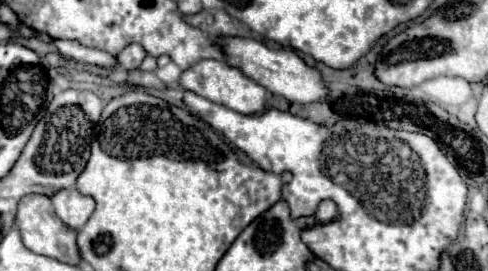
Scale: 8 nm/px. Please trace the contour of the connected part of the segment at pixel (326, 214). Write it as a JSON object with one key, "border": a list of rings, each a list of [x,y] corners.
{"border":[[[323,200],[323,202],[319,204],[319,208],[317,208],[315,218],[311,218],[311,220],[329,222],[329,220],[333,220],[333,218],[337,218],[337,206],[335,206],[331,200]]]}

